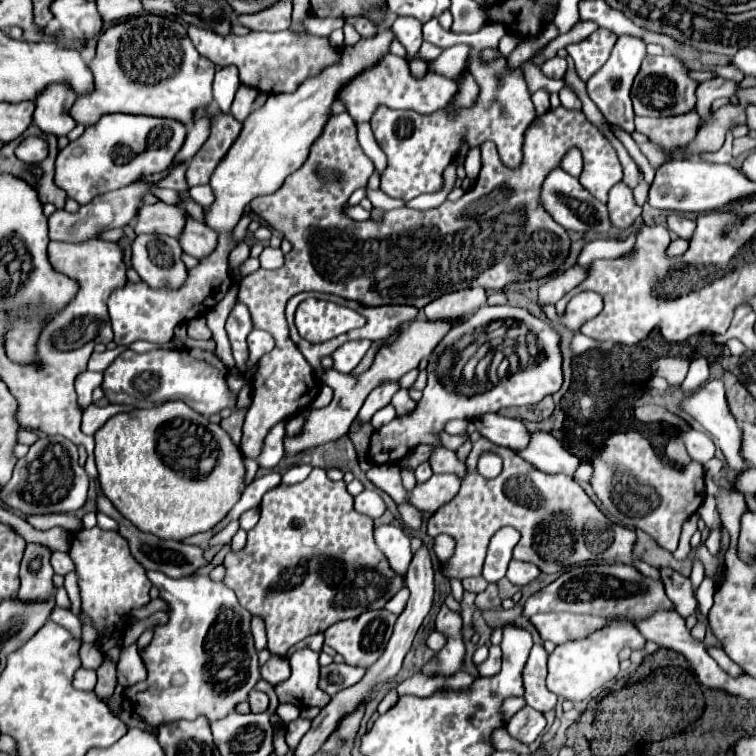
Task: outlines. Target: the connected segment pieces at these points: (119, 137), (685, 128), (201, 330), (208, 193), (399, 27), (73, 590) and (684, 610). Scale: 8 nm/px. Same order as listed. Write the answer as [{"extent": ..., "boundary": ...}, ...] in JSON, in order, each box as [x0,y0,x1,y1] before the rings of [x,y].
[{"extent":[55,114,187,204],"boundary":[[[105,114],[97,124],[87,126],[85,132],[75,140],[69,142],[57,156],[55,162],[55,182],[61,186],[67,196],[77,200],[79,204],[91,202],[95,196],[119,190],[123,186],[129,186],[135,182],[141,174],[153,174],[165,170],[175,154],[181,150],[185,142],[187,126],[181,126],[181,122],[173,122],[171,118],[153,118],[153,116],[143,116],[143,114]]]},{"extent":[635,112,697,152],"boundary":[[[697,112],[671,118],[635,118],[635,128],[671,152],[689,144],[695,138],[697,120]]]},{"extent":[189,316,211,340],"boundary":[[[203,316],[189,322],[189,338],[193,338],[193,340],[211,340],[211,330],[207,328]]]},{"extent":[189,186,213,206],"boundary":[[[193,186],[193,188],[189,188],[189,194],[201,206],[209,206],[213,202],[213,190],[211,190],[211,186]]]},{"extent":[391,18,423,56],"boundary":[[[397,18],[395,24],[391,26],[391,30],[395,32],[395,38],[405,46],[409,56],[415,56],[423,36],[421,36],[421,22],[417,22],[415,18]]]},{"extent":[65,572,81,610],"boundary":[[[75,572],[65,576],[65,590],[67,590],[69,600],[73,604],[71,610],[77,610],[77,602],[81,602],[81,598],[79,598],[79,586],[77,586],[77,574]]]},{"extent":[659,568,697,618],"boundary":[[[661,568],[659,570],[661,574],[661,580],[665,584],[665,590],[667,590],[667,596],[675,602],[677,606],[677,612],[687,618],[689,614],[697,612],[697,600],[695,600],[695,594],[693,594],[693,588],[691,588],[691,580],[679,572],[675,572],[673,568]]]}]

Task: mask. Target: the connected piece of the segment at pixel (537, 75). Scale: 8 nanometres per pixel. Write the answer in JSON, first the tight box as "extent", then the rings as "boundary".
{"extent":[522,62,565,93],"boundary":[[[525,62],[522,65],[523,74],[530,93],[534,93],[539,89],[545,89],[549,93],[559,93],[565,86],[563,79],[555,80],[547,78],[535,65]]]}

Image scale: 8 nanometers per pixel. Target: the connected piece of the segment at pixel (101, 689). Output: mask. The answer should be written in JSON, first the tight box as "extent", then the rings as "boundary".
{"extent":[95,654,117,700],"boundary":[[[103,654],[103,662],[101,662],[101,666],[97,668],[97,686],[95,686],[95,694],[101,698],[101,700],[105,700],[105,698],[109,698],[111,694],[113,694],[113,690],[115,690],[115,684],[117,684],[117,676],[115,676],[115,662],[107,656],[107,654]]]}

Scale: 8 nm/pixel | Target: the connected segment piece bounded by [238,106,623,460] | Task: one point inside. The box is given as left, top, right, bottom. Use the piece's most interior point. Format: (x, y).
(498, 233)

